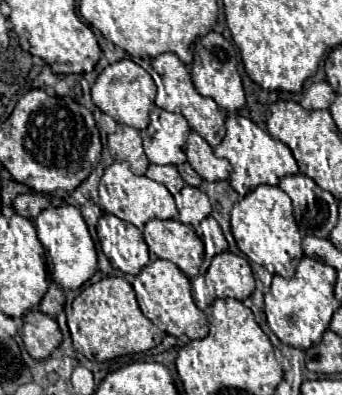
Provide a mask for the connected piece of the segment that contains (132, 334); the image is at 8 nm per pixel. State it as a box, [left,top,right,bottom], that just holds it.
[67,277,163,363]

